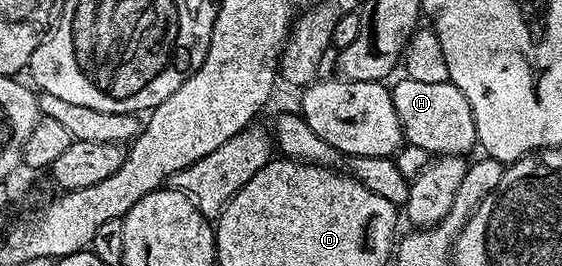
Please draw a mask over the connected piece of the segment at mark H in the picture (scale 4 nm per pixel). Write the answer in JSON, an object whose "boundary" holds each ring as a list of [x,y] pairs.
{"boundary":[[[401,77],[396,84],[391,84],[390,90],[394,110],[398,113],[398,121],[408,143],[418,145],[418,149],[426,149],[432,157],[464,157],[469,154],[467,151],[471,147],[477,146],[474,113],[470,109],[470,101],[466,101],[466,93],[462,93],[462,89],[455,87],[451,81],[432,83]]]}

